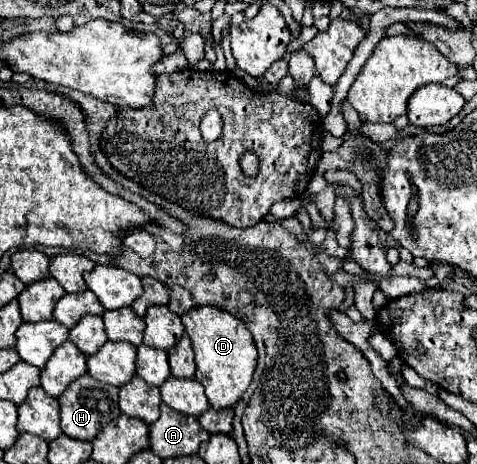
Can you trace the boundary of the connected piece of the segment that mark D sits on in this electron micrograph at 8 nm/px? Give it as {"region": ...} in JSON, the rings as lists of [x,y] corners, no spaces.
{"region":[[[215,306],[191,308],[189,314],[181,316],[181,320],[195,350],[195,380],[203,384],[211,408],[233,408],[241,400],[243,392],[249,388],[253,372],[257,368],[257,348],[251,332],[247,330],[245,322],[233,318],[225,310],[217,310]]]}

